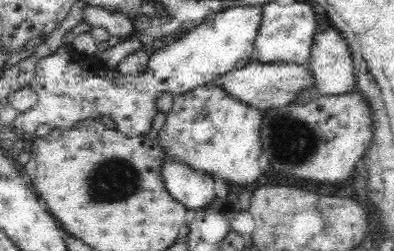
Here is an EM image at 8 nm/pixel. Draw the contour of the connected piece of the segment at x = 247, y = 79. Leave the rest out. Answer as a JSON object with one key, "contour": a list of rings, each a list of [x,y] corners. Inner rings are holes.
{"contour":[[[252,61],[244,65],[244,68],[236,69],[218,78],[218,82],[225,90],[225,94],[233,96],[241,103],[249,104],[258,110],[278,108],[290,104],[296,100],[303,91],[309,92],[310,96],[318,94],[315,88],[313,72],[308,63],[303,66],[292,63],[266,63]]]}

